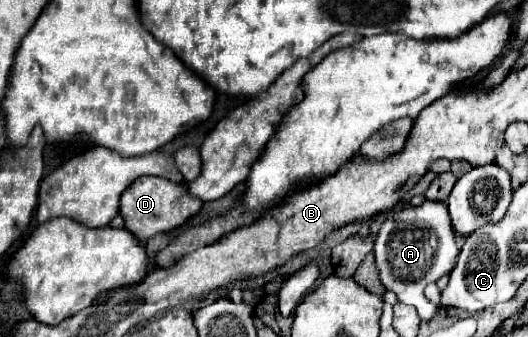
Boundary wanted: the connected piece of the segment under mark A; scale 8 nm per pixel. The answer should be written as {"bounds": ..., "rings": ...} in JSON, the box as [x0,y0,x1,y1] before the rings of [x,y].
{"bounds":[375,200,457,320],"rings":[[[425,200],[421,206],[403,206],[401,212],[393,212],[381,226],[375,240],[375,258],[381,282],[391,290],[401,304],[415,306],[421,320],[429,320],[439,310],[437,304],[427,302],[423,290],[427,284],[437,282],[443,274],[449,274],[457,264],[457,242],[449,220],[447,206],[443,202]]]}

